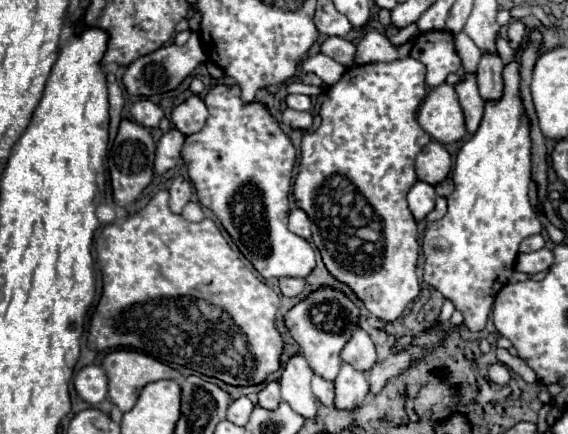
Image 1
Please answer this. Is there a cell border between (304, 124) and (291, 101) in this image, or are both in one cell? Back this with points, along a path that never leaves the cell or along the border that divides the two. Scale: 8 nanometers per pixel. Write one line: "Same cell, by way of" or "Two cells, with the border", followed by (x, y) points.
Two cells, with the border (286, 108), (291, 108), (292, 110), (314, 112)

